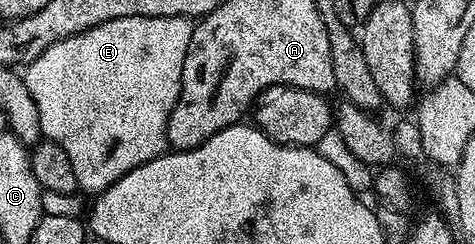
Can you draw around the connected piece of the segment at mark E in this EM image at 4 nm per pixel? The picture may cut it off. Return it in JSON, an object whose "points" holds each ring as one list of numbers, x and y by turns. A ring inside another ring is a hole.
{"points":[[121,17,52,43,25,66,24,80,39,112,41,136,64,147,84,194,102,193,116,179,167,152,166,128,182,90,184,55,195,22,189,17]]}

